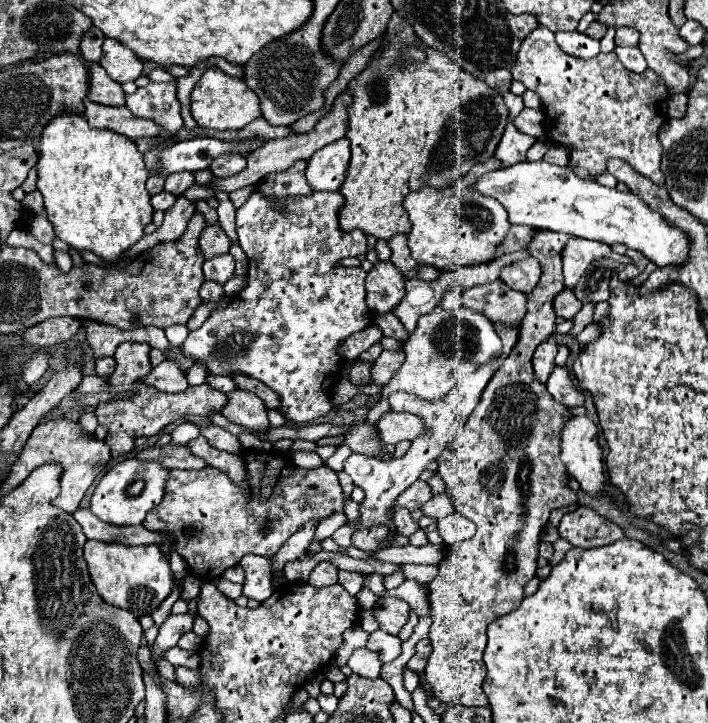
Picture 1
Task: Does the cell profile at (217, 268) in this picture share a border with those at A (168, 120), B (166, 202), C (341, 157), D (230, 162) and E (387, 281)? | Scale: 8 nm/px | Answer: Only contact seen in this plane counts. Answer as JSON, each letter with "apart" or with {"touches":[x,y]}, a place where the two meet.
{"A":"apart","B":"apart","C":"apart","D":"apart","E":"apart"}

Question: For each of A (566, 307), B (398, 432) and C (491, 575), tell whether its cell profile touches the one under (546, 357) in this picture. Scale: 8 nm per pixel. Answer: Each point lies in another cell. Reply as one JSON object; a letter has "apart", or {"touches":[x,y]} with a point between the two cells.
{"A":"apart","B":"apart","C":{"touches":[532,364]}}

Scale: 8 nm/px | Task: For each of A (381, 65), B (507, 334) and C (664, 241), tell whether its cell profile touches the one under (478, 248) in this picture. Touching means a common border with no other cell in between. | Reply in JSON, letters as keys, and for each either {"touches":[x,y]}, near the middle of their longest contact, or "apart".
{"A":{"touches":[415,191]},"B":"apart","C":{"touches":[497,200]}}

